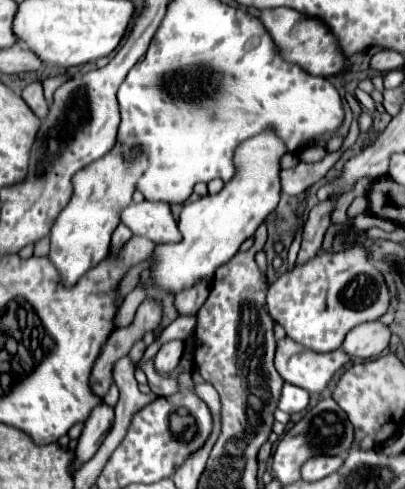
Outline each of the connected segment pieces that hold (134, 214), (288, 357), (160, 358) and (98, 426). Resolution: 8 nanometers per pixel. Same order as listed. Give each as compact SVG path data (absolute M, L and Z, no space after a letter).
M162 202L130 204L122 212L122 222L136 234L150 238L154 244L172 244L180 242L180 230L172 218L170 206Z
M292 338L278 340L276 348L276 370L278 374L312 394L320 394L330 378L350 360L350 356L342 350L332 350L324 354L316 354L294 342Z
M170 340L166 342L156 358L154 358L154 364L156 364L156 370L162 372L162 374L168 374L168 372L174 372L180 364L180 358L182 358L182 352L184 352L184 340Z
M106 404L98 406L96 410L92 410L90 418L84 422L84 430L78 438L78 446L76 446L76 454L74 454L74 472L88 462L88 458L92 458L96 454L96 450L100 448L100 442L104 440L104 434L108 434L108 430L112 428L114 422L114 410Z

